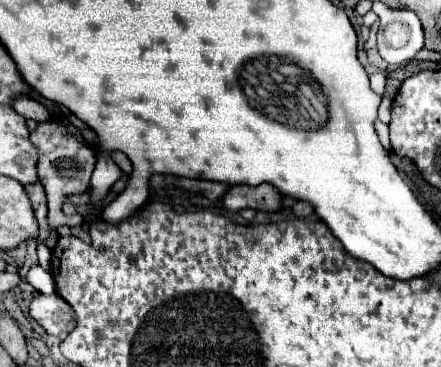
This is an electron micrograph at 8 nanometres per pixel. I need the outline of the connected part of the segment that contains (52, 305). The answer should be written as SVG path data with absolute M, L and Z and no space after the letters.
M35 295L29 305L29 315L49 333L67 335L75 327L75 311L57 295Z

